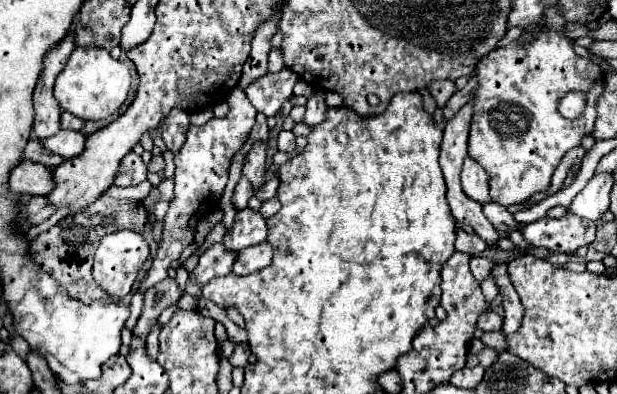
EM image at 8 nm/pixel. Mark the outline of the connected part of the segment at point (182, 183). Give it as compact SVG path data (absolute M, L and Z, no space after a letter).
M234 87L230 91L230 97L226 102L230 105L230 113L224 119L210 119L208 123L196 127L192 125L186 133L186 143L182 149L174 155L176 163L176 187L174 187L174 199L170 201L170 209L164 219L164 235L162 241L158 243L158 253L154 257L154 263L142 281L140 289L146 291L148 287L156 285L158 281L168 277L168 267L172 261L180 257L180 253L194 243L194 231L196 231L196 221L218 203L226 183L228 183L228 169L234 153L242 147L244 137L250 133L256 117L256 109L250 107L250 101L246 99L246 94L242 89Z

